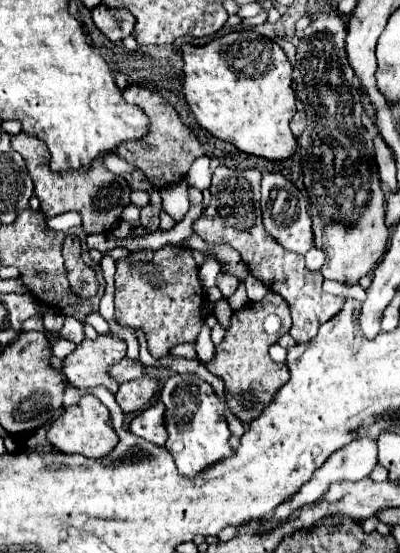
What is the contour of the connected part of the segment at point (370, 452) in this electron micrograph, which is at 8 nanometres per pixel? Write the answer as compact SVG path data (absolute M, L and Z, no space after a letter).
M354 439L352 443L348 443L346 447L342 447L342 451L336 451L334 455L330 455L330 459L328 459L322 467L318 467L318 471L314 471L312 479L310 479L308 483L304 483L302 489L300 489L294 497L290 497L286 503L278 505L276 511L274 511L274 515L266 521L266 527L274 527L274 525L282 523L282 521L286 521L286 519L290 517L290 513L292 513L294 509L298 509L298 507L302 507L302 505L306 505L306 503L318 501L318 499L328 491L328 487L330 487L334 481L344 481L344 479L346 479L346 481L360 481L360 479L368 477L376 463L378 463L376 439Z

